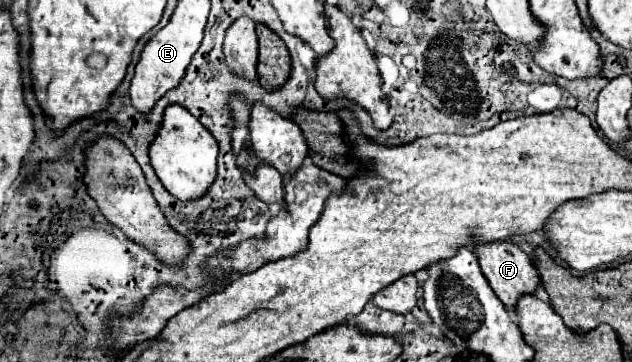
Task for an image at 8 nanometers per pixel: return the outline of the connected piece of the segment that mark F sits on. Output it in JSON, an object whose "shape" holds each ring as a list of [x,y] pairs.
{"shape":[[[494,241],[494,243],[476,243],[474,245],[474,255],[478,257],[480,269],[484,273],[484,277],[488,279],[490,287],[494,289],[494,293],[498,295],[498,299],[508,307],[514,309],[518,295],[524,293],[534,293],[536,285],[540,283],[538,271],[534,267],[534,263],[530,261],[530,257],[512,241]]]}

